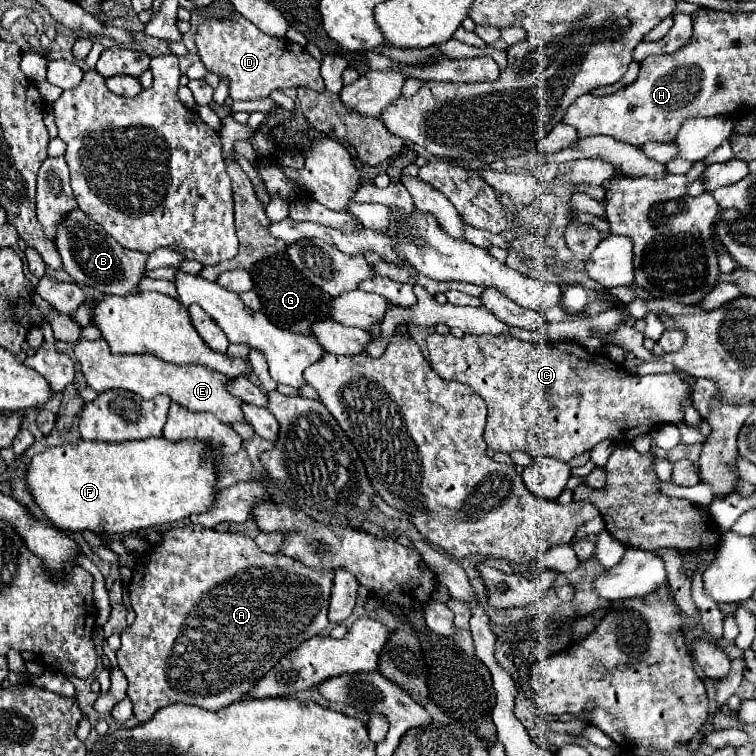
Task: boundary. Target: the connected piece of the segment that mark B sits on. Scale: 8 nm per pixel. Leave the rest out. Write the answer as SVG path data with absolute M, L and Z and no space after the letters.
M79 208L73 210L61 222L61 228L57 228L57 248L63 260L63 268L69 272L69 276L77 280L77 284L97 294L115 294L115 296L135 294L141 278L145 278L147 254L123 248Z

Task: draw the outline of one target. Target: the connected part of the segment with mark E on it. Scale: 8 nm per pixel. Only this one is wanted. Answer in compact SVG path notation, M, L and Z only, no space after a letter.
M105 340L77 342L75 356L81 362L81 370L85 374L87 386L91 386L97 392L105 392L111 388L123 388L123 390L135 392L147 400L157 394L165 394L173 402L177 402L179 406L183 406L191 412L215 414L217 420L227 426L231 426L233 422L247 422L241 412L243 400L229 394L229 390L227 390L227 384L231 382L231 378L227 378L219 372L213 372L205 366L199 366L199 364L197 366L195 364L177 366L177 364L165 362L151 354L111 354Z

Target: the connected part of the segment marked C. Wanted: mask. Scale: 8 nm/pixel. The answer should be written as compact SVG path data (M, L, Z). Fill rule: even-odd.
M431 334L427 338L427 348L429 348L429 356L431 356L431 368L443 380L461 382L461 384L473 388L485 400L485 404L489 408L487 426L485 426L485 434L483 434L487 446L493 448L495 452L507 452L507 454L513 452L513 450L523 450L523 452L527 452L535 460L543 458L543 456L549 456L549 458L557 458L557 460L565 460L567 462L567 460L571 460L571 458L575 458L575 456L579 456L583 452L589 452L601 440L633 442L637 436L649 434L655 426L661 426L661 424L681 424L685 420L685 406L687 406L689 394L691 394L689 382L679 372L673 372L673 374L653 374L653 376L635 376L635 374L625 372L623 366L619 366L617 362L611 362L607 356L603 360L601 356L591 354L589 350L579 346L577 342L547 342L545 346L537 346L537 344L527 344L523 340L511 338L507 334L465 334L461 338L453 336L453 334L447 334L447 336Z

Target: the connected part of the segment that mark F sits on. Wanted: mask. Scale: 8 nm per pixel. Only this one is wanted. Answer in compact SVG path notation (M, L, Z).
M161 438L119 444L79 440L73 444L59 444L47 448L41 454L35 454L25 472L25 484L37 506L61 530L79 534L85 530L95 534L137 532L149 526L171 524L197 512L207 512L213 506L213 496L217 492L215 460L203 460L205 452L209 452L205 444L193 444L191 440L181 444L169 444Z

